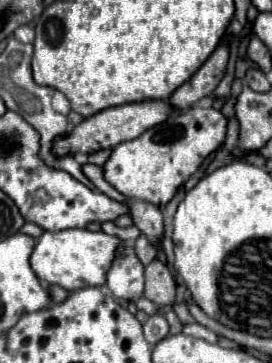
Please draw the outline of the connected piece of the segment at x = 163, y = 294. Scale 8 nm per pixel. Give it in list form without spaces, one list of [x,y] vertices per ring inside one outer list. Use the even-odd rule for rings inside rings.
[[[157,259],[145,267],[145,297],[161,307],[175,301],[175,281],[169,269]]]

